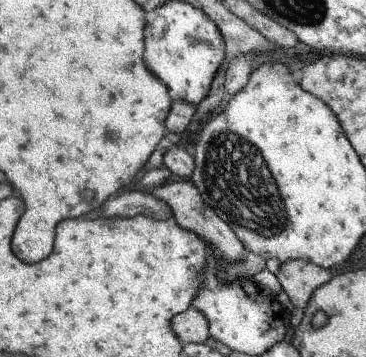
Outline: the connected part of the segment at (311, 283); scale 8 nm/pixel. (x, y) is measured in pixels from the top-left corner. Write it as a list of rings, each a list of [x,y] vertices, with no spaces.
[[[304,259],[283,262],[276,276],[292,304],[303,310],[309,303],[312,293],[333,277],[330,269]]]

